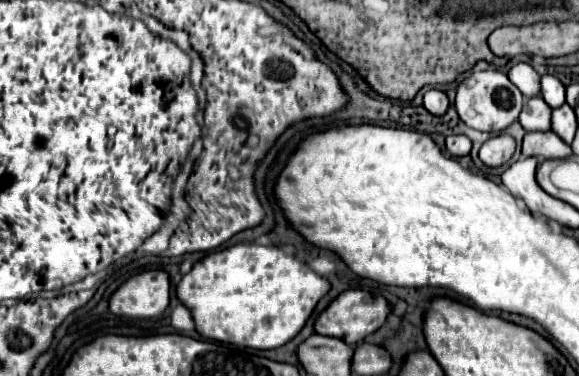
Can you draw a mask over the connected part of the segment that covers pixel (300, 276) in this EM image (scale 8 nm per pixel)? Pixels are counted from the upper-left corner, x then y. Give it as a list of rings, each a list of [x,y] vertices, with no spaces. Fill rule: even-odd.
[[[248,241],[206,255],[192,267],[190,273],[182,277],[182,281],[176,287],[178,299],[190,309],[196,323],[196,331],[204,339],[252,349],[276,349],[292,341],[302,331],[314,307],[328,291],[328,279],[314,273],[306,263],[298,261],[294,255],[282,251],[276,245],[258,245]]]

